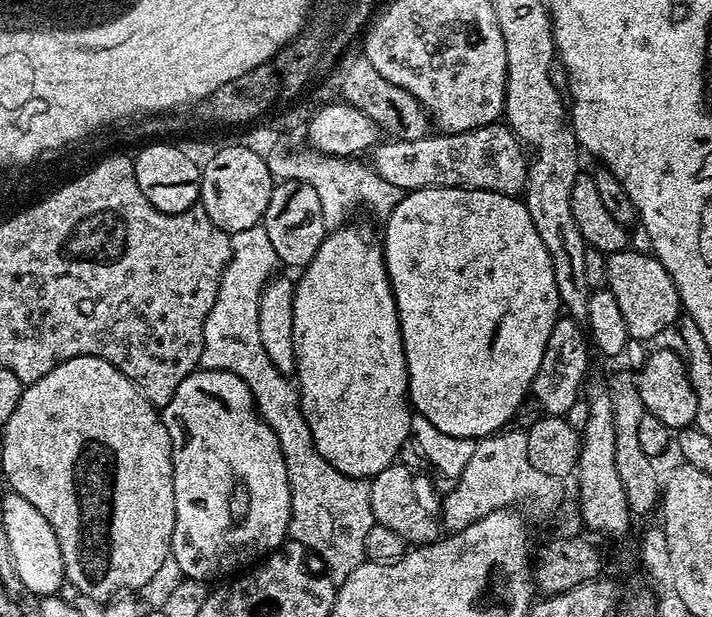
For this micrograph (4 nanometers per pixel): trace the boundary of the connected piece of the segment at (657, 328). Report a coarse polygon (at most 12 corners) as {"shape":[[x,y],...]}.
{"shape":[[607,253],[607,288],[629,337],[649,342],[682,315],[666,266]]}

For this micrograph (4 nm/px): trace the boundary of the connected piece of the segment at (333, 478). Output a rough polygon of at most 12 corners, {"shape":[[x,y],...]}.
{"shape":[[263,223],[231,233],[200,363],[238,374],[274,430],[289,537],[343,582],[356,483],[332,472],[258,334],[278,272]]}

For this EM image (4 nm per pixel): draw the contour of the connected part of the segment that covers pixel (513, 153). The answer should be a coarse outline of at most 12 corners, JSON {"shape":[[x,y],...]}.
{"shape":[[504,122],[388,138],[372,169],[401,193],[519,197],[524,145]]}

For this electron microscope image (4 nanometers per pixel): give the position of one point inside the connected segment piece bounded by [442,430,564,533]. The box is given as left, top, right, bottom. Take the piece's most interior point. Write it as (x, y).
(499, 475)

